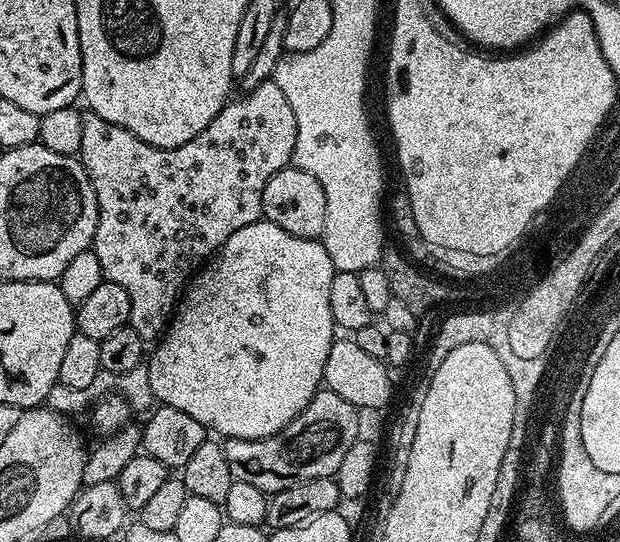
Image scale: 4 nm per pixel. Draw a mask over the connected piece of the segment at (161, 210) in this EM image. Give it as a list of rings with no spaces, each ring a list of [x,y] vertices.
[[[269,79],[258,83],[258,87],[247,90],[240,96],[244,97],[238,98],[237,101],[236,98],[229,100],[224,109],[218,111],[218,115],[214,115],[214,119],[208,126],[198,135],[194,135],[194,139],[190,139],[190,143],[182,143],[182,147],[173,149],[159,149],[153,145],[147,145],[142,139],[138,139],[138,135],[114,123],[106,123],[106,119],[102,119],[97,113],[91,111],[84,113],[82,147],[78,160],[84,166],[86,175],[94,187],[94,195],[98,199],[98,211],[100,212],[98,227],[94,231],[94,239],[90,248],[98,255],[98,263],[102,263],[105,281],[118,283],[118,287],[123,287],[126,295],[130,295],[130,324],[134,331],[138,331],[138,335],[142,335],[145,343],[155,342],[168,328],[168,322],[172,320],[172,314],[188,282],[192,280],[197,270],[211,258],[212,254],[220,250],[222,243],[226,243],[226,239],[230,239],[234,231],[242,227],[250,227],[250,223],[261,220],[262,191],[266,191],[266,183],[270,183],[270,175],[289,168],[292,161],[292,152],[298,135],[298,123],[294,119],[294,107],[290,107],[285,93],[282,92],[282,87],[278,87],[276,80]]]

